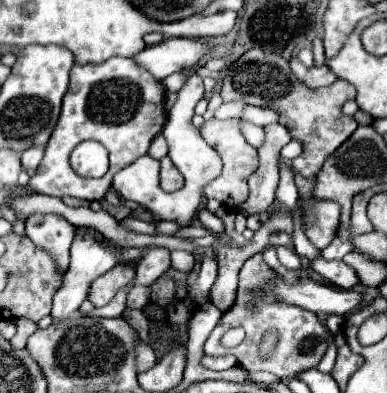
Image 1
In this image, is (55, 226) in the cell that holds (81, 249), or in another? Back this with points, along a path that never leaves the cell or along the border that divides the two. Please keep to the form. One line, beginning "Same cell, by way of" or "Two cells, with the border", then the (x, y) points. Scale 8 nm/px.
Two cells, with the border (63, 275), (66, 275), (66, 272), (69, 268), (70, 248), (72, 242), (74, 241), (76, 231)

